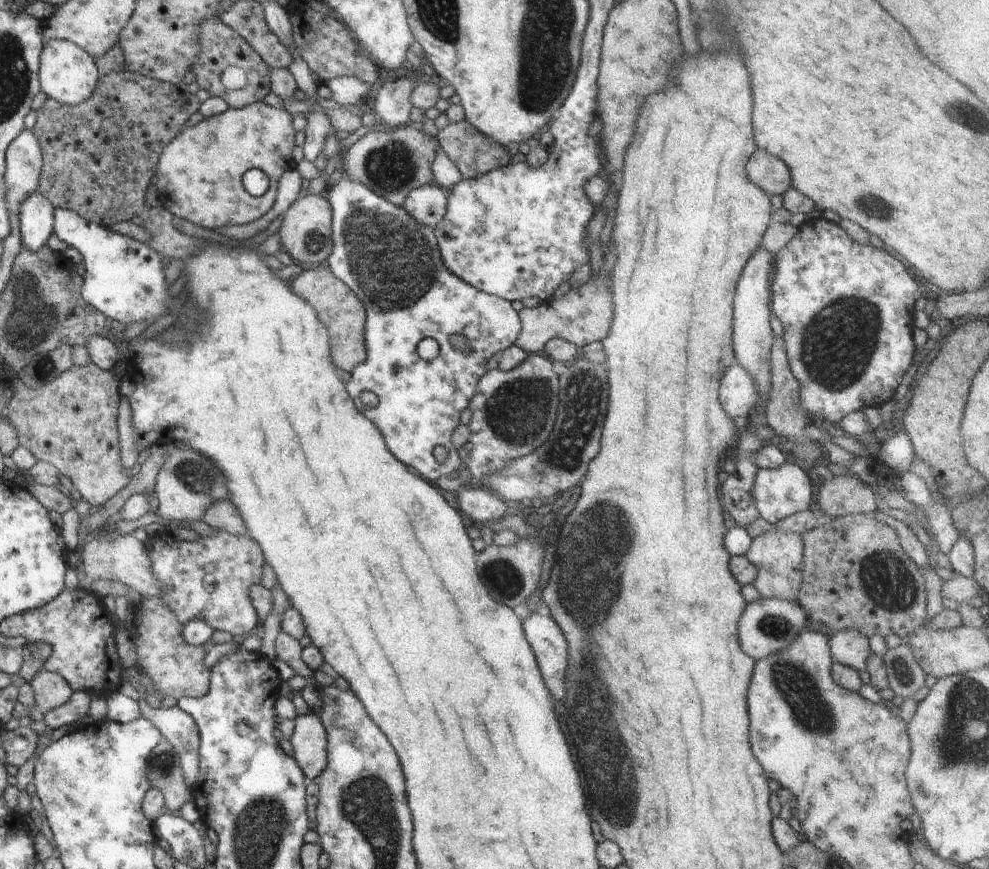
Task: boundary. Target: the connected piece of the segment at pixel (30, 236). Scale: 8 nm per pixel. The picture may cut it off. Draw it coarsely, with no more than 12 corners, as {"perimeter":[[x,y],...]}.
{"perimeter":[[37,190],[21,204],[21,239],[36,253],[53,234],[55,207]]}

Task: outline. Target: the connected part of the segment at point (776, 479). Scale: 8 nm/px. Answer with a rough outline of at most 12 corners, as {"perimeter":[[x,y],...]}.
{"perimeter":[[786,462],[760,469],[752,492],[774,525],[812,504],[806,470]]}

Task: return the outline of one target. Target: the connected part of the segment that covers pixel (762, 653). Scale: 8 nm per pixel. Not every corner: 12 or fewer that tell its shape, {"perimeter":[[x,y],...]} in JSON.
{"perimeter":[[776,597],[747,603],[740,646],[754,660],[793,644],[810,620]]}

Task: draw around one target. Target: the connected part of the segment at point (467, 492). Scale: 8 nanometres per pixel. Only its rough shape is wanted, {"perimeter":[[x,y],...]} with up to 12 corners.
{"perimeter":[[486,487],[457,493],[459,510],[475,523],[504,518],[504,498]]}

